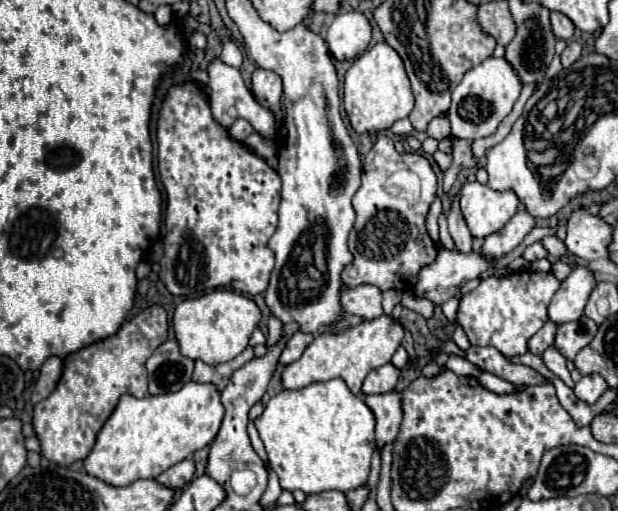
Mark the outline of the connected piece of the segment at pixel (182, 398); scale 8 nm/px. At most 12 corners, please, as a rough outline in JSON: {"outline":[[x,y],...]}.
{"outline":[[220,390],[124,394],[84,460],[112,486],[208,446]]}

